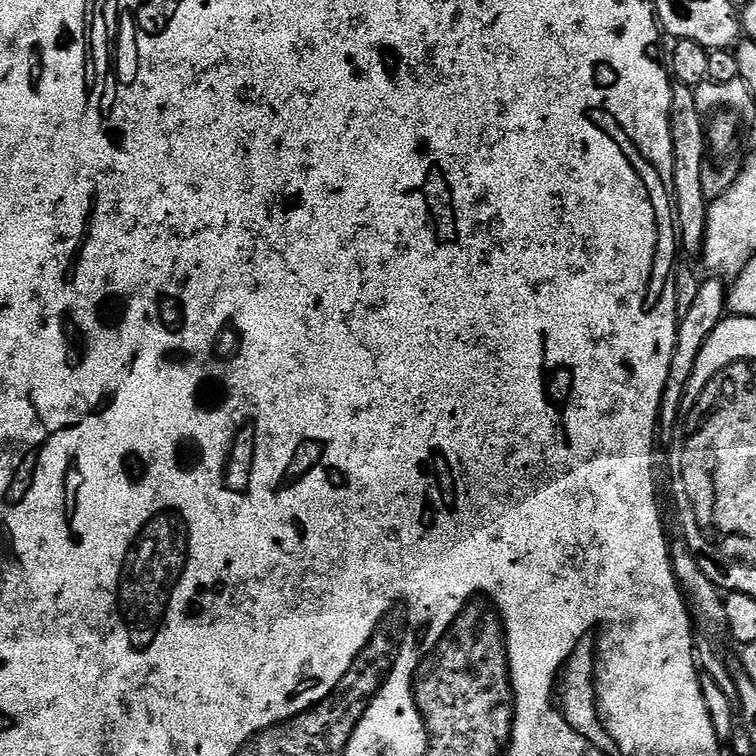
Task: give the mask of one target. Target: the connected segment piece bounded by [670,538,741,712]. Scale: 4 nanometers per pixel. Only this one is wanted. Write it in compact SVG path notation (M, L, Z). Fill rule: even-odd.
M682 538L673 539L670 551L676 580L680 583L681 591L687 596L691 611L698 623L698 631L694 636L694 647L697 651L699 667L705 675L712 677L714 682L717 682L722 689L722 694L729 699L732 710L738 712L741 708L741 703L738 701L738 690L735 689L734 680L730 677L727 659L720 654L716 646L716 639L719 638L720 632L722 636L726 628L725 593L714 582L710 582L710 578L706 578L706 574L702 574L702 566L698 566L696 555L689 550L686 541Z

